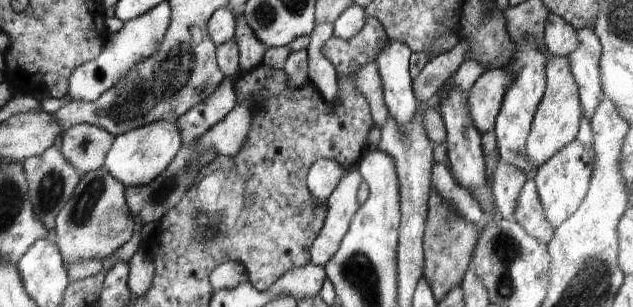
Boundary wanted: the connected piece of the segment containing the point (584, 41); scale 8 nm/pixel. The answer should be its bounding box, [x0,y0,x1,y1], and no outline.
[568,28,605,120]

